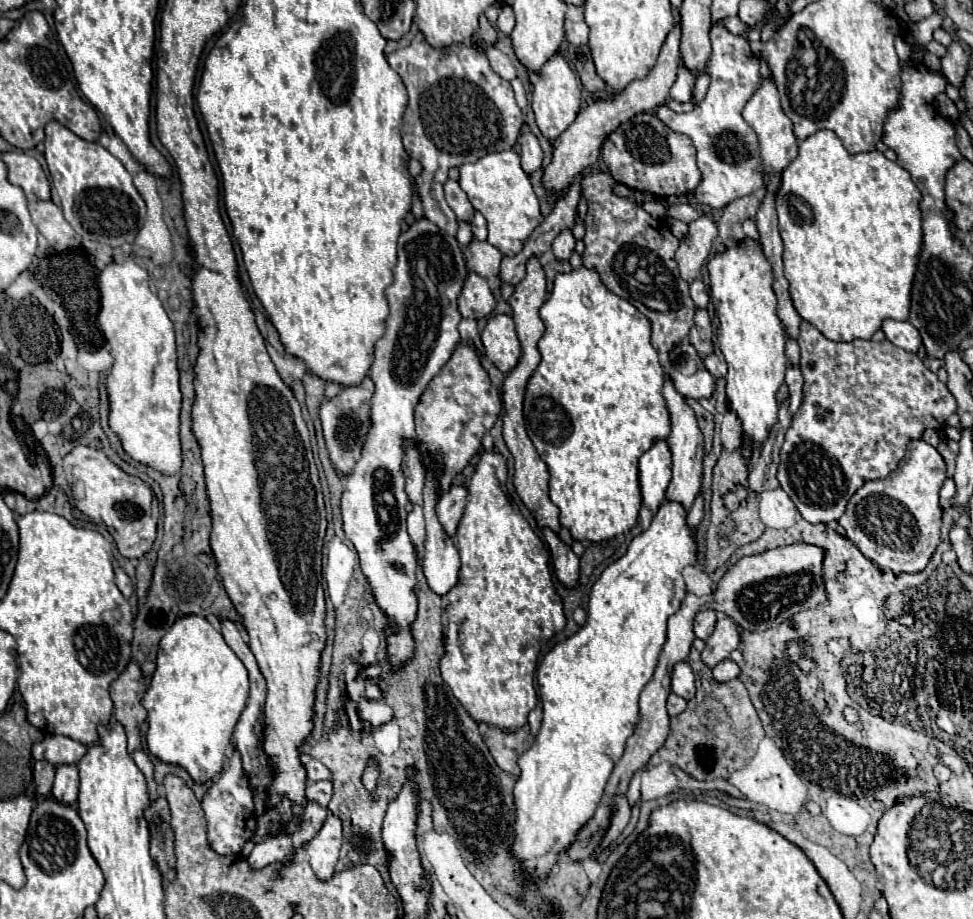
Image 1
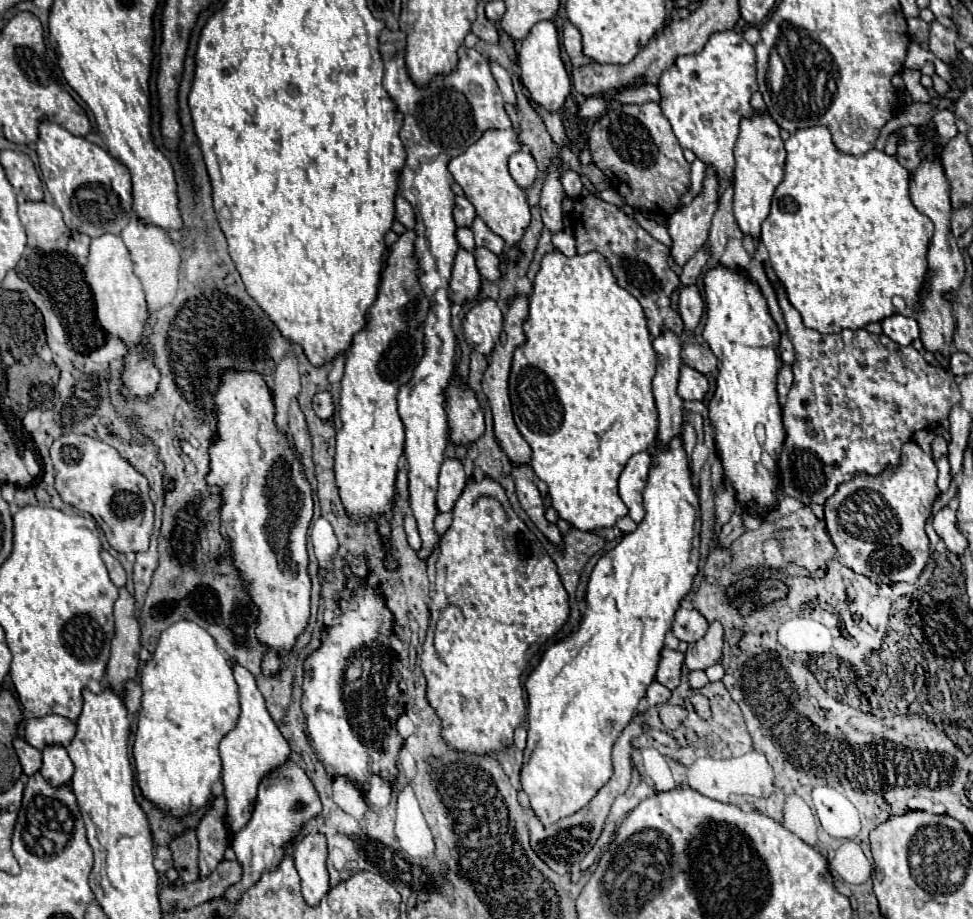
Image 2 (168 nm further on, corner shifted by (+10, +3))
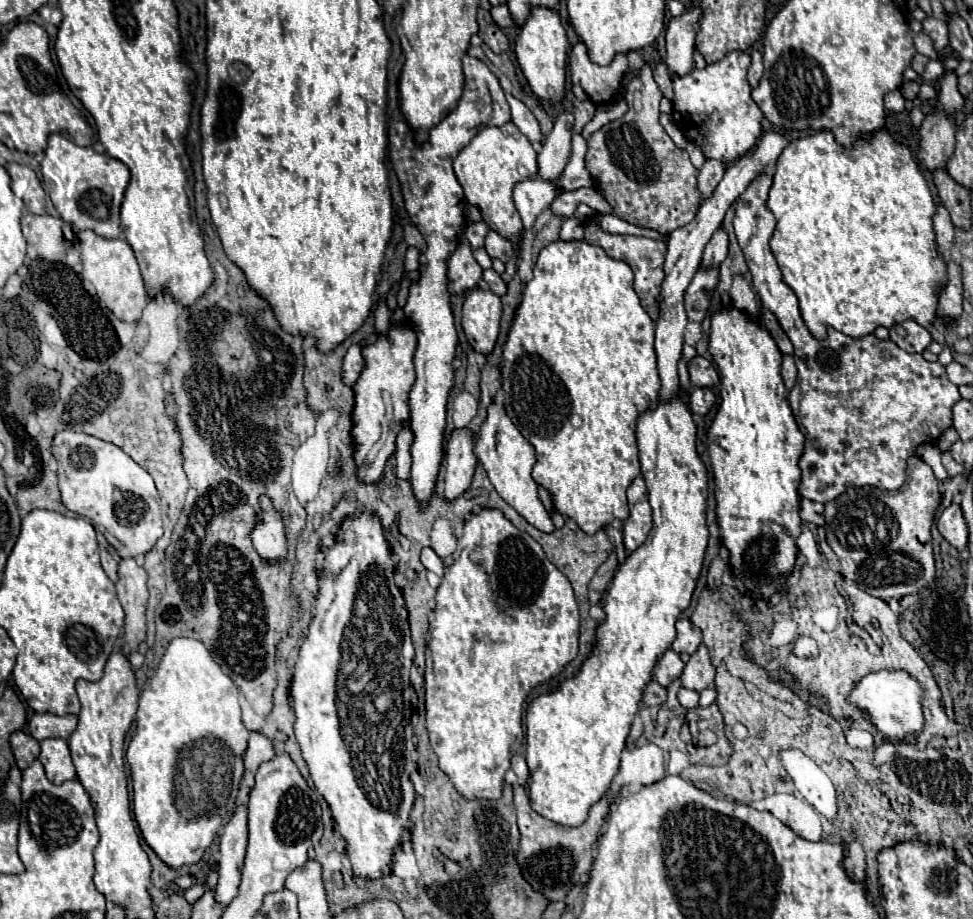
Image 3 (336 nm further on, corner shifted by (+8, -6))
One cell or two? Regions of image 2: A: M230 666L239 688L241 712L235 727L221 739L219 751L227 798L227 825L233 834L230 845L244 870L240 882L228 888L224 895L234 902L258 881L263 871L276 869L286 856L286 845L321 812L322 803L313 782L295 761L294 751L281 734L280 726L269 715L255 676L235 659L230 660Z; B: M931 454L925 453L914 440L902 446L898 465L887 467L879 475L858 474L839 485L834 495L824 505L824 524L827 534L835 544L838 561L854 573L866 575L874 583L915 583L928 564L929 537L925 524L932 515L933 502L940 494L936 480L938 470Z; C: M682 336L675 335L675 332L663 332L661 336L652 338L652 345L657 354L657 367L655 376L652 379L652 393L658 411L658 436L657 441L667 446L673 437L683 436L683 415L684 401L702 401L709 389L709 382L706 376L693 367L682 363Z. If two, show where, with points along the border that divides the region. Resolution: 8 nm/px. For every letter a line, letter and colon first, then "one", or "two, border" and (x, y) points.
A: two, border (294, 759), (289, 759), (280, 764), (258, 783), (251, 815), (247, 822), (233, 835)
B: one
C: two, border (682, 363), (679, 366), (676, 392), (684, 400)

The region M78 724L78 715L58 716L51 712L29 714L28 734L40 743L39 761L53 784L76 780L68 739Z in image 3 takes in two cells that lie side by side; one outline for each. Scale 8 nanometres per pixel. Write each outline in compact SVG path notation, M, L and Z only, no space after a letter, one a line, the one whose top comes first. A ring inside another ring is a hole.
M51 712L29 714L26 725L28 734L41 743L47 738L63 738L68 740L78 724L78 715L67 714L58 716Z
M47 738L40 743L39 761L43 763L46 776L53 784L76 780L76 769L72 762L68 740Z

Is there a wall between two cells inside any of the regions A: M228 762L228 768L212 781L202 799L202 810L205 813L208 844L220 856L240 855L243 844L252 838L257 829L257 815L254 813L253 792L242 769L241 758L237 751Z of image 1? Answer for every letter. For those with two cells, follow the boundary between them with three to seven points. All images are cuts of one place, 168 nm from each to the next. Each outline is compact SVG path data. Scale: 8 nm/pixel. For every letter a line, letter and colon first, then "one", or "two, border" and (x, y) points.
A: one

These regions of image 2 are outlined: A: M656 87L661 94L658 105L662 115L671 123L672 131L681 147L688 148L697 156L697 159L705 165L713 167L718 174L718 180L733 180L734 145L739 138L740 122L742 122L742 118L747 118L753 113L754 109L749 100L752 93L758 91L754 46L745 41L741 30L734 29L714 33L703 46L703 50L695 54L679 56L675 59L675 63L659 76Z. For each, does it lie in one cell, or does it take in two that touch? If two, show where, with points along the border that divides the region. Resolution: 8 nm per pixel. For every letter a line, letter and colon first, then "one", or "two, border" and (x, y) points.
A: one

